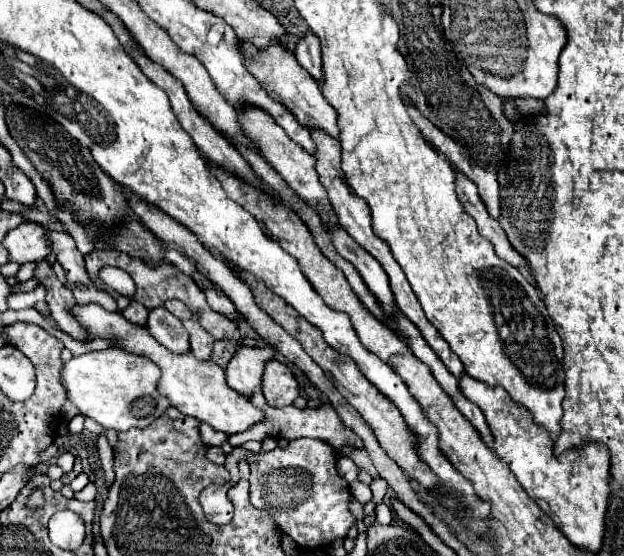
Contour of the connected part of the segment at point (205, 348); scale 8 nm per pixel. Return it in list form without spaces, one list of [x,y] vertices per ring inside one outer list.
[[[184,322],[184,328],[190,332],[190,348],[198,360],[210,360],[212,354],[212,336],[198,322]]]

